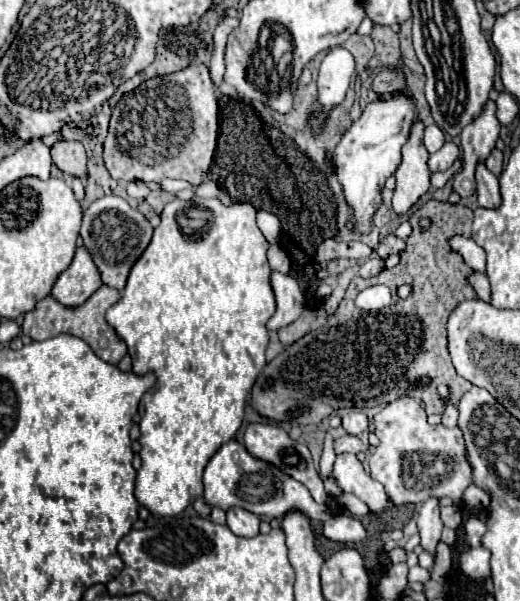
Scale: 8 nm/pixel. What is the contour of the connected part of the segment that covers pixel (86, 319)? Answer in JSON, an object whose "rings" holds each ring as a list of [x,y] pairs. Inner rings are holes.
{"rings":[[[102,285],[84,305],[76,307],[76,309],[68,309],[64,305],[60,305],[58,301],[54,301],[52,297],[46,297],[42,301],[36,303],[36,307],[32,311],[28,311],[24,315],[24,323],[22,323],[22,333],[24,335],[30,335],[34,341],[44,341],[44,339],[50,339],[50,337],[56,337],[60,333],[66,333],[66,335],[76,335],[80,337],[82,341],[86,341],[92,351],[104,359],[106,363],[118,363],[126,353],[128,353],[128,347],[126,343],[116,335],[116,331],[106,323],[104,315],[106,315],[106,309],[112,307],[116,301],[120,299],[120,291],[118,289],[112,289],[108,285]]]}

